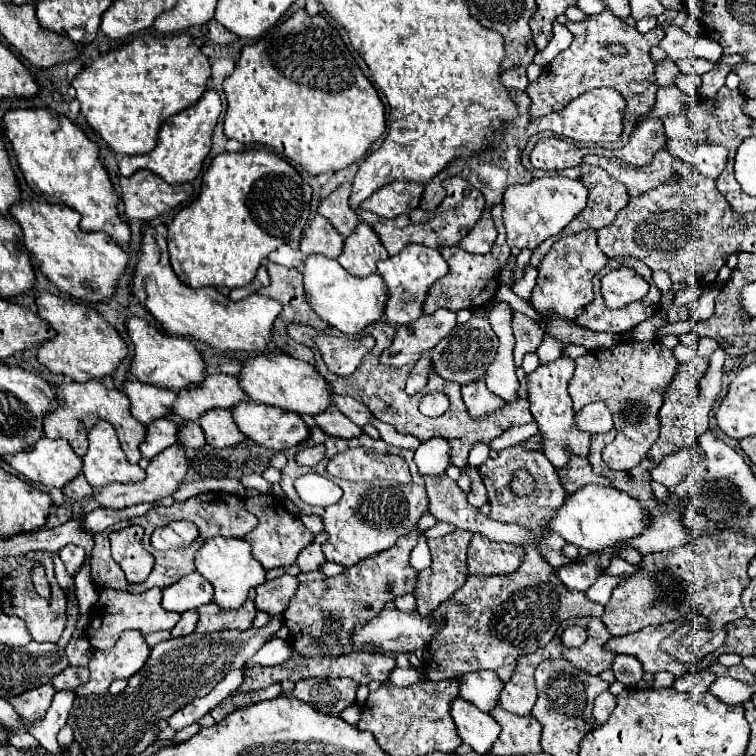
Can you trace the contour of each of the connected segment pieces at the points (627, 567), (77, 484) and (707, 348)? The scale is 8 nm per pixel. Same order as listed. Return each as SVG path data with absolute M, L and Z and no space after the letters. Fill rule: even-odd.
M615 558L611 561L609 567L603 571L603 574L608 575L622 575L622 574L632 574L636 572L637 565L628 563L621 558Z
M79 475L79 477L75 477L75 481L71 481L67 487L63 487L63 493L65 493L65 497L71 499L71 501L81 501L81 499L89 499L95 491L93 491L93 487L85 481L85 477Z
M701 337L701 341L699 341L699 351L697 351L697 355L701 355L701 357L705 357L705 359L709 359L711 355L713 355L713 351L717 349L717 341L715 339L709 339L709 337Z

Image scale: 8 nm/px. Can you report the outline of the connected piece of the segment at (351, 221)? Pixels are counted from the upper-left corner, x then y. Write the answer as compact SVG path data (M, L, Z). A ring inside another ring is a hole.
M343 183L329 197L325 197L319 205L319 213L325 219L329 219L329 223L343 237L349 237L359 223L359 215L355 211L351 211L351 207L349 207L349 195L351 195L351 183Z

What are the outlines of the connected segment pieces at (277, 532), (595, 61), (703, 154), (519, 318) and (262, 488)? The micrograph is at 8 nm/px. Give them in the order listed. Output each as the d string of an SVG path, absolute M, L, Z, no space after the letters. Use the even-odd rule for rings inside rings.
M257 495L257 497L247 497L245 499L247 511L251 511L257 519L259 525L251 533L247 533L247 543L253 547L253 555L259 563L263 563L265 569L275 569L275 567L287 567L297 561L297 555L313 543L313 533L301 523L299 517L291 515L283 503L279 503L277 497L273 495Z
M605 9L599 15L591 15L583 23L567 23L567 29L573 33L573 43L569 49L561 51L545 69L545 73L535 81L529 83L526 93L531 100L531 117L545 117L549 113L561 111L569 101L579 97L581 93L587 93L595 87L613 87L617 89L625 101L627 101L627 113L625 113L625 133L623 137L629 139L635 131L635 121L639 117L647 117L655 105L655 63L649 57L651 45L659 45L659 41L665 37L665 31L661 27L655 27L649 33L639 33L635 27L629 27L623 19L615 17L609 9ZM619 43L625 47L625 55L613 55L607 45Z
M693 145L683 147L683 161L687 161L691 167L695 167L701 175L717 179L727 163L727 149L721 145Z
M515 313L513 315L513 333L515 333L515 341L517 341L515 349L513 349L513 357L515 357L515 365L521 367L525 353L535 353L537 347L541 345L543 331L527 315Z
M253 473L241 478L241 482L245 488L257 489L261 494L270 494L271 484L261 475Z

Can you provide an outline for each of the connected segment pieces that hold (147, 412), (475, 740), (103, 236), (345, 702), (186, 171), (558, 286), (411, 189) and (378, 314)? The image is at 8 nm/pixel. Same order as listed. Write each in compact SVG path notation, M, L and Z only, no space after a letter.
M127 381L125 393L131 401L131 413L143 425L153 423L155 419L171 415L177 393L171 389L159 389L141 381Z
M459 697L451 705L451 717L457 725L457 733L463 739L463 743L471 745L473 751L479 755L491 751L491 745L497 741L501 727L489 713L479 711L475 705Z
M21 201L21 205L11 207L11 217L21 225L23 235L25 235L25 247L29 253L37 259L41 271L45 277L59 287L59 291L81 299L89 303L101 303L101 301L111 301L117 289L117 281L121 275L127 271L129 265L129 255L115 243L107 233L85 233L79 229L81 215L75 209L69 209L65 205L49 205L49 203L37 203L37 201Z
M303 679L285 695L305 701L325 715L337 717L339 711L355 703L355 691L357 683L351 679Z
M209 89L201 95L201 99L191 105L189 109L169 117L161 131L159 131L159 139L157 139L157 147L145 155L131 155L131 157L123 157L119 161L119 171L123 177L131 177L135 171L139 169L149 169L155 175L159 175L161 179L165 179L167 183L189 183L193 181L201 169L203 169L203 159L209 155L211 151L211 133L213 127L217 125L217 117L221 113L223 105L219 95Z
M587 229L577 235L559 239L547 257L539 265L537 287L531 297L531 305L541 313L563 313L563 317L575 319L593 301L593 277L607 265L605 253L597 245L597 231Z
M395 181L377 189L371 195L371 199L363 201L361 209L371 211L385 219L395 219L419 207L421 195L423 195L423 185L413 181Z
M311 255L305 261L303 279L305 279L305 295L309 305L323 321L327 321L331 327L337 327L343 335L357 335L367 325L385 317L385 303L389 297L389 289L377 273L363 279L353 277L335 259Z

